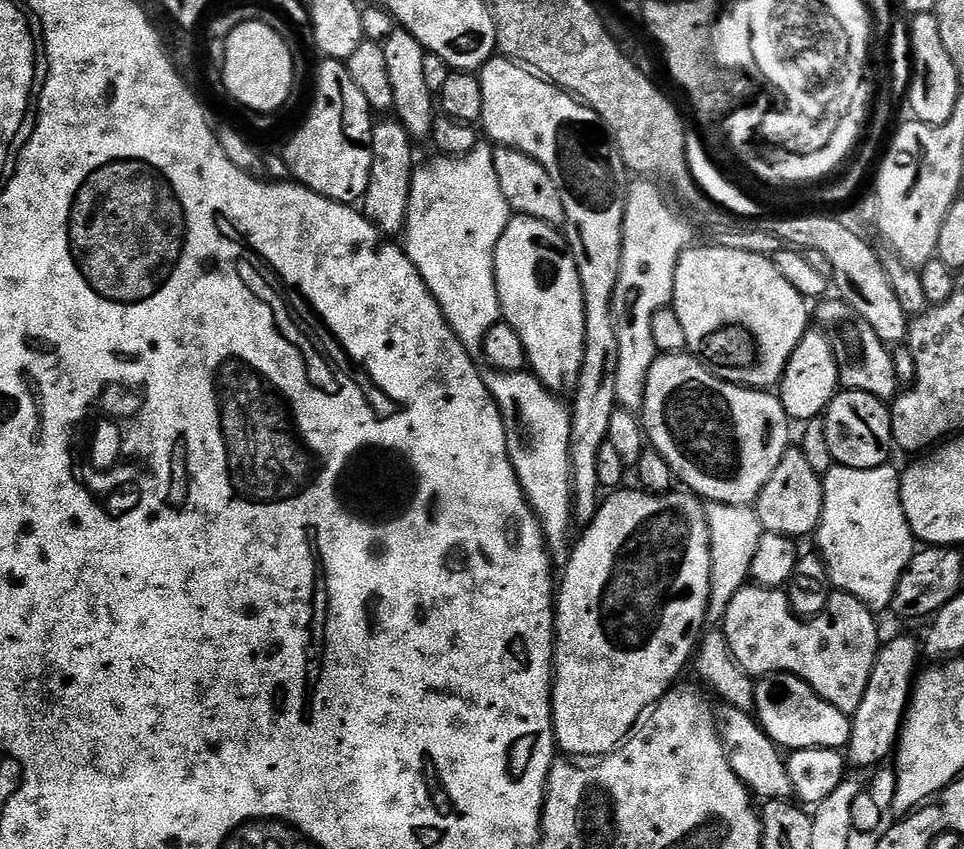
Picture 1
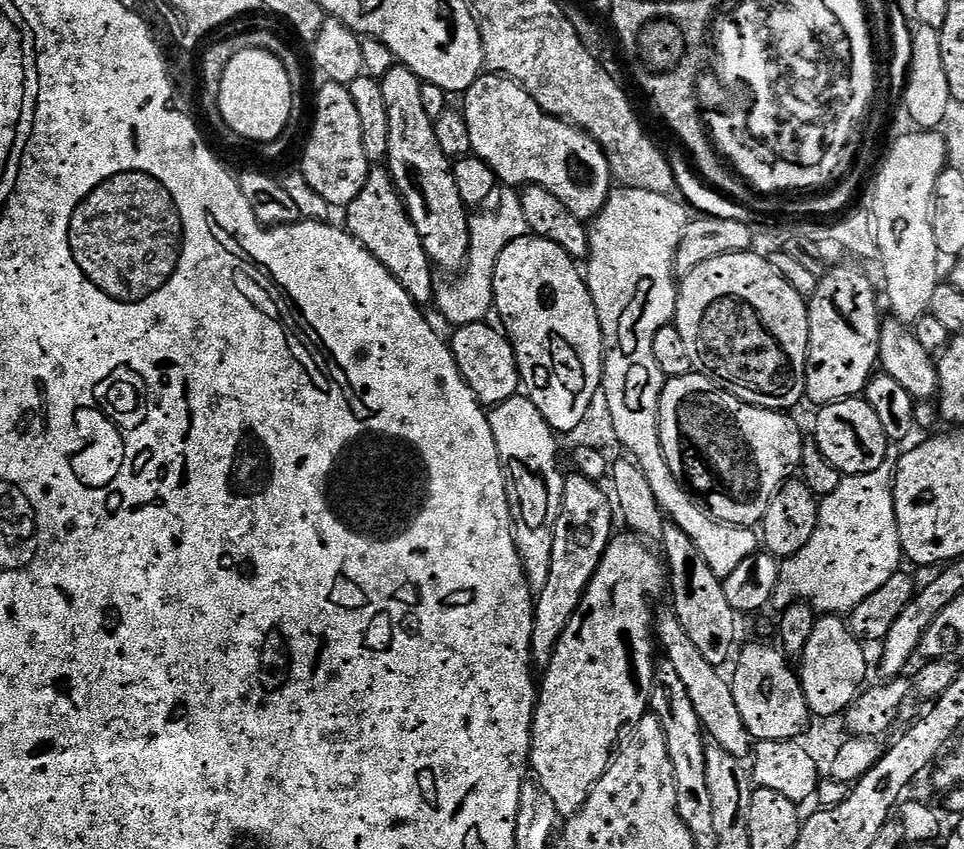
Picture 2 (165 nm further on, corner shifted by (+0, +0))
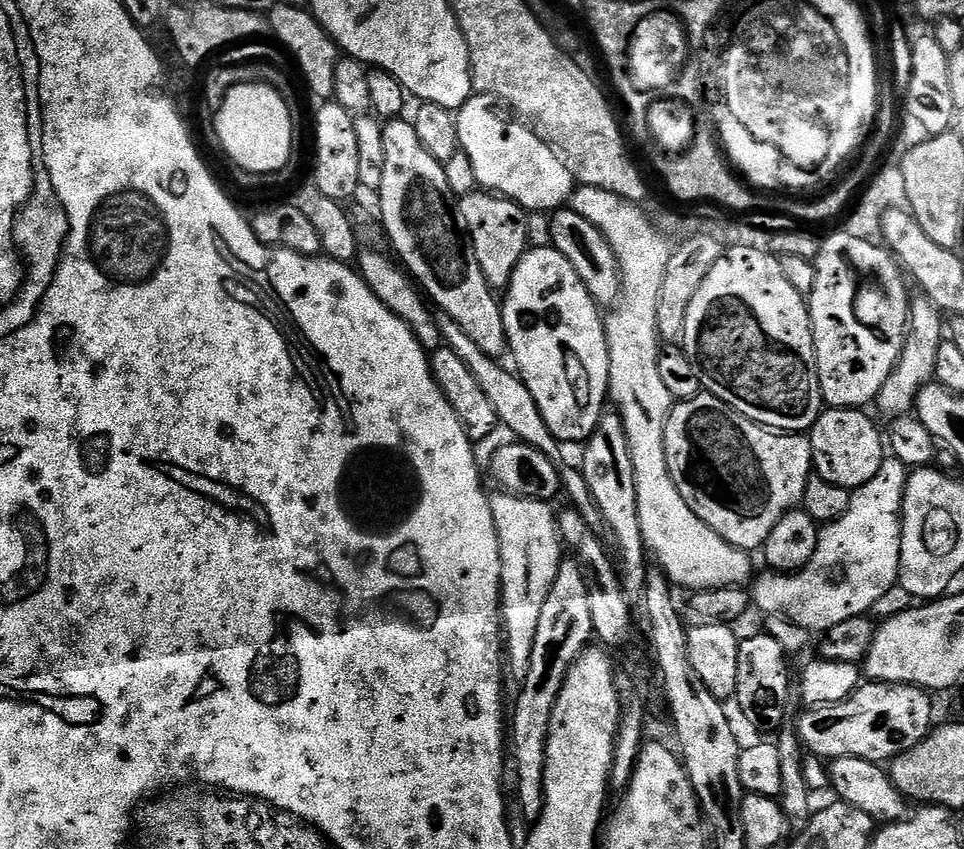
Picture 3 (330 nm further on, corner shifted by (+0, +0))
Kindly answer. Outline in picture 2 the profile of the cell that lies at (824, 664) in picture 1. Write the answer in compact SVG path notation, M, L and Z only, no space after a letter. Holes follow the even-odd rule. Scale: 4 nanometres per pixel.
M824 614L817 619L816 629L814 634L810 634L810 642L806 644L802 657L804 665L798 668L800 685L804 687L804 695L808 698L813 717L833 717L847 713L849 706L860 697L865 687L864 679L868 676L868 656L864 653L864 648L865 645L853 636L847 623L839 615Z

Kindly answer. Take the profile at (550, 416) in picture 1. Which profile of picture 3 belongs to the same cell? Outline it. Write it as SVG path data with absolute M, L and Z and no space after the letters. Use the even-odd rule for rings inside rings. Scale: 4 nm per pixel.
M496 494L491 497L492 513L494 514L494 526L498 530L498 542L500 543L500 561L502 562L502 578L500 579L500 615L502 617L502 632L506 637L506 668L516 682L523 682L526 674L530 670L530 652L534 650L534 636L538 634L538 618L542 615L542 606L546 606L546 594L550 594L550 586L554 586L554 578L560 569L562 559L562 541L558 527L558 516L554 511L553 505L546 500L527 500L524 496L510 496L507 494Z

